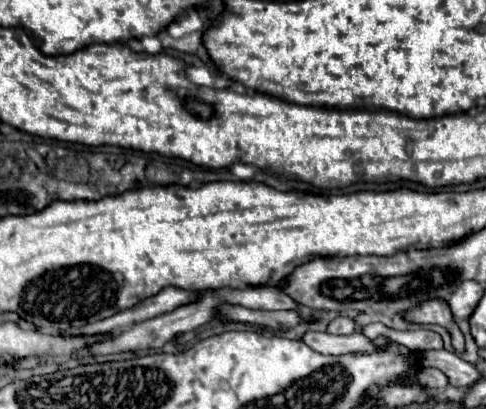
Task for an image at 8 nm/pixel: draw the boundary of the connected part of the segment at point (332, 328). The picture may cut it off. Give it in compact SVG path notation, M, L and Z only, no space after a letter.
M345 316L335 318L327 326L327 332L330 334L349 335L353 330L355 330L355 322Z

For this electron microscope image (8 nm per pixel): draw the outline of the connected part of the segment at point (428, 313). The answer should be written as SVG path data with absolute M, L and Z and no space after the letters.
M439 300L423 302L419 308L413 308L413 310L405 312L405 318L407 318L409 322L441 324L441 326L445 326L445 328L451 332L455 352L459 352L459 354L465 352L465 340L463 340L463 334L461 334L459 328L455 326L453 316L451 316L451 312L449 312L449 308L447 308L445 302L439 302Z

